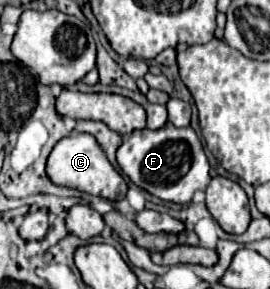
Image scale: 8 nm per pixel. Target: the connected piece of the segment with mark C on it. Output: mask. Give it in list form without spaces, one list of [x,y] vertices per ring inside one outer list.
[[[71,133],[53,147],[53,151],[47,159],[47,177],[55,185],[79,189],[79,191],[85,191],[89,195],[99,195],[109,201],[121,201],[127,193],[125,179],[113,169],[113,165],[105,157],[103,149],[99,149],[99,143],[89,133]]]

